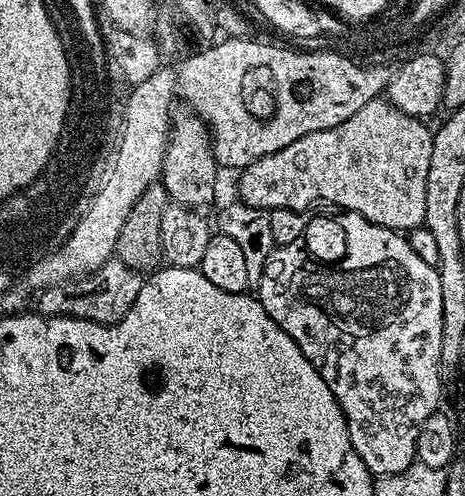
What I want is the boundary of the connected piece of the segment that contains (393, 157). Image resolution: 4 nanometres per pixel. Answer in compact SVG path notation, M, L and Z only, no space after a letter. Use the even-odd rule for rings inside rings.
M387 99L366 102L366 106L346 118L346 122L330 130L306 134L298 138L298 142L290 142L290 146L244 167L239 173L239 199L257 210L289 208L304 212L311 204L333 204L333 209L357 212L378 226L407 234L421 227L426 218L426 174L430 174L433 129L424 124L427 123L423 119L398 110Z

